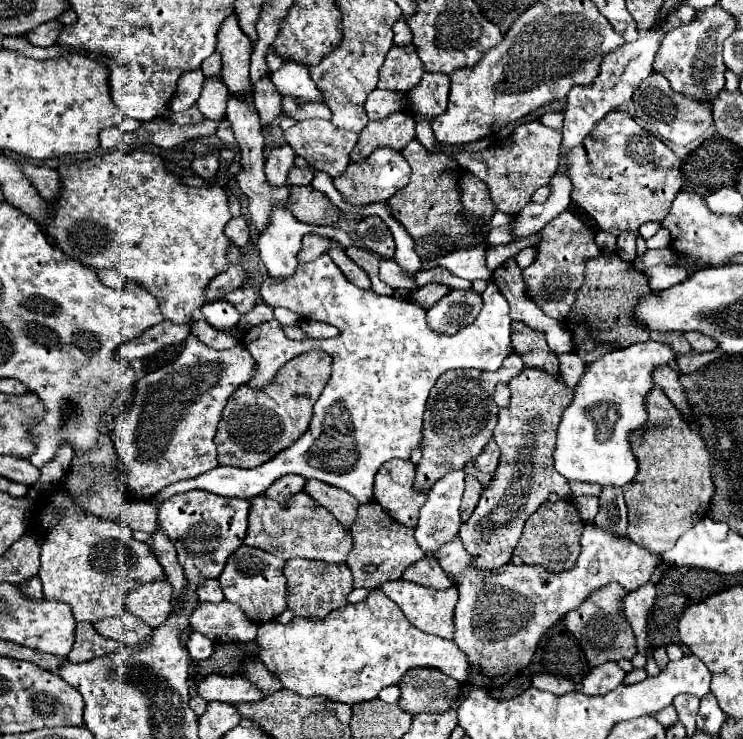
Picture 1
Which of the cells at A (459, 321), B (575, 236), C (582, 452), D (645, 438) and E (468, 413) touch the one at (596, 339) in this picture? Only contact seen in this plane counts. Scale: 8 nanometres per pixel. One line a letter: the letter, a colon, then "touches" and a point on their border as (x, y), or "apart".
A: apart
B: touches (581, 285)
C: touches (616, 350)
D: apart
E: apart

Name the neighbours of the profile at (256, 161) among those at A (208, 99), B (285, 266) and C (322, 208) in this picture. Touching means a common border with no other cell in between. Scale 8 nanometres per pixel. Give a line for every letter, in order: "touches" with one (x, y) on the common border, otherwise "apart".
A: touches (226, 106)
B: touches (270, 214)
C: touches (288, 195)

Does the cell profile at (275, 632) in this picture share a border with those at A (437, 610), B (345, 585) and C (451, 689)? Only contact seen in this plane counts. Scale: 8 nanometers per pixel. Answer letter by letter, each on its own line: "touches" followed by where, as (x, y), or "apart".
A: touches (410, 620)
B: touches (322, 616)
C: touches (433, 668)

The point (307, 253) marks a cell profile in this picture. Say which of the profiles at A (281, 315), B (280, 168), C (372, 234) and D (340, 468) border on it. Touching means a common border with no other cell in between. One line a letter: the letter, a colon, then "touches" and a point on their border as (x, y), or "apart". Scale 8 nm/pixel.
A: apart
B: apart
C: apart
D: touches (312, 260)

